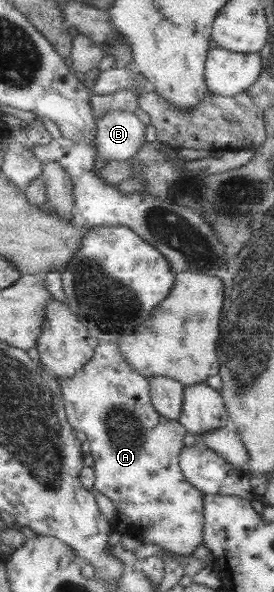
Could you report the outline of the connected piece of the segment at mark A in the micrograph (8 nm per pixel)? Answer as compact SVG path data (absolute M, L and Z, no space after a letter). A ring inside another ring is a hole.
M103 341L97 349L97 354L93 360L82 368L73 378L59 378L62 391L66 398L66 408L68 409L68 417L71 424L79 430L85 432L91 444L91 454L94 457L94 469L96 470L96 483L92 490L96 494L106 494L112 498L117 505L119 513L126 518L126 524L129 525L128 533L140 539L147 540L149 543L156 543L163 546L173 554L181 556L191 556L201 544L205 544L205 523L207 523L205 495L201 489L197 488L184 473L181 464L181 455L185 451L185 436L187 436L188 428L180 421L171 420L169 417L160 413L156 409L156 405L152 399L152 380L141 374L127 359L123 348L115 342Z

